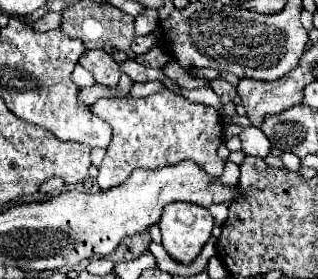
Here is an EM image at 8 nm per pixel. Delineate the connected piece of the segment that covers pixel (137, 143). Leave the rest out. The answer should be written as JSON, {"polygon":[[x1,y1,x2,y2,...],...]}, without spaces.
{"polygon":[[162,89,160,93,144,99,100,99,90,109,114,129,112,141,98,167,100,173,96,181,100,189,122,185,136,167,154,169,184,159,192,159,198,165,204,165,212,177,222,175,224,161,216,153,222,141,222,119,214,107,192,103,182,95,172,93,170,89]]}

